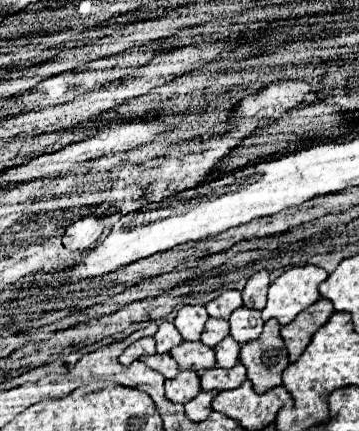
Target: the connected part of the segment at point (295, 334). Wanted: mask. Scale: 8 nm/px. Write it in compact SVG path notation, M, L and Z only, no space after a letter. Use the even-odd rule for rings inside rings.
M319 299L315 301L307 311L301 311L291 323L281 327L281 337L285 341L285 347L289 351L289 361L297 361L303 349L309 345L311 335L331 317L335 309L331 307L331 301Z

